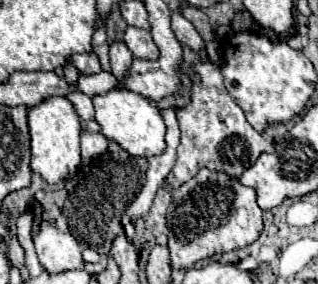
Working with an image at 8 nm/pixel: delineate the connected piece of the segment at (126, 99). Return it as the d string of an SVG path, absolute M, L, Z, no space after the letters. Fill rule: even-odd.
M112 95L112 105L94 105L96 121L102 125L102 133L108 139L116 139L124 151L134 157L154 157L166 149L164 133L166 125L160 109L142 95Z

